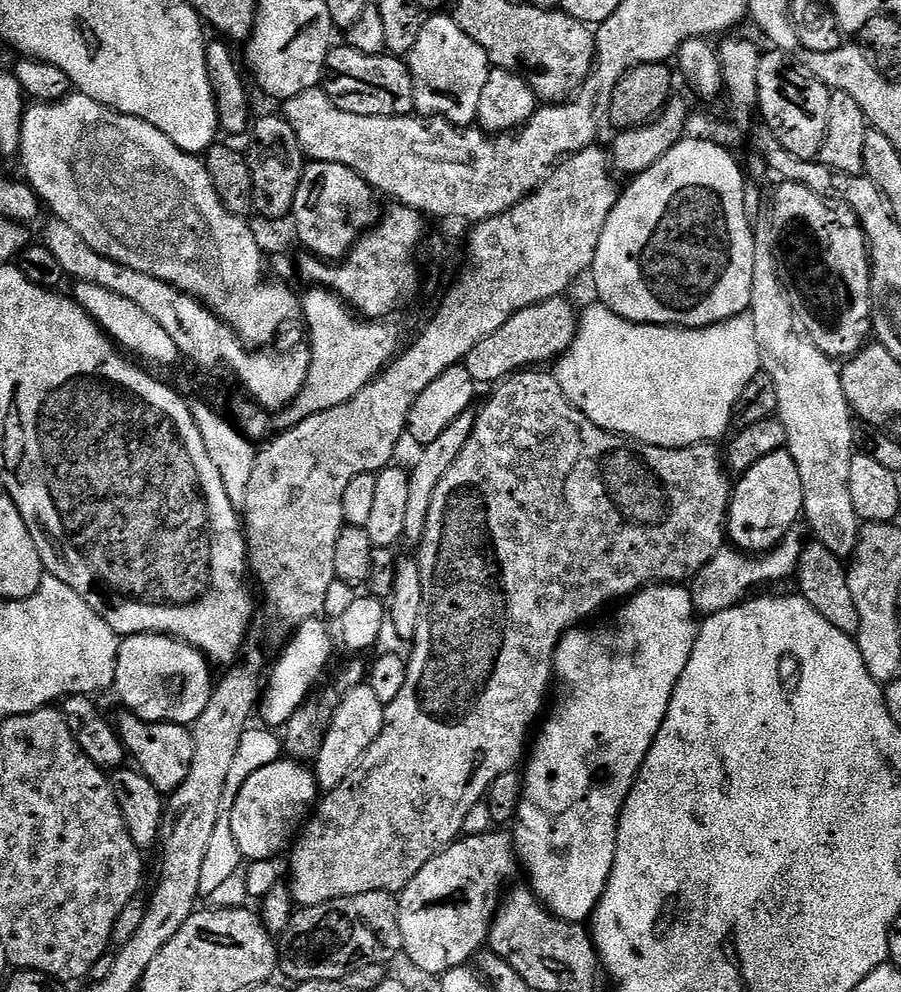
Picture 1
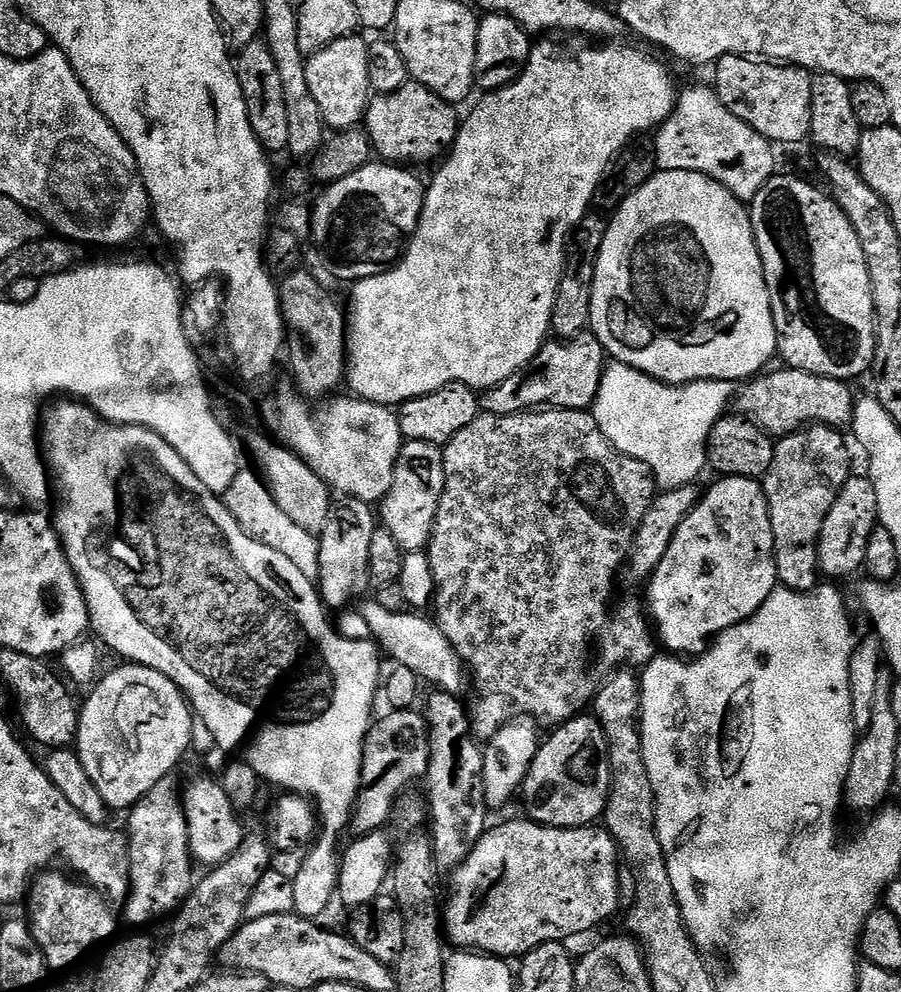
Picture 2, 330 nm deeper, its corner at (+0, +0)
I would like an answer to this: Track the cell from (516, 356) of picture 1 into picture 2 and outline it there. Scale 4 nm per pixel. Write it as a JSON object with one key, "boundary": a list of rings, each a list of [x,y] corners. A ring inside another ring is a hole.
{"boundary":[[[586,330],[573,340],[549,339],[541,346],[540,353],[528,363],[525,371],[506,378],[506,382],[487,389],[480,396],[480,411],[489,416],[509,416],[546,408],[591,409],[605,367],[604,347],[591,331]]]}

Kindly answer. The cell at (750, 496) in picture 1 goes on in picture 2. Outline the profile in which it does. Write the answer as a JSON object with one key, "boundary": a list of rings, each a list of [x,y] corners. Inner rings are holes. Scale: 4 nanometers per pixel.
{"boundary":[[[726,476],[715,482],[717,484],[709,492],[701,495],[690,514],[686,514],[666,554],[662,554],[662,562],[658,562],[646,585],[646,608],[654,621],[655,635],[662,648],[664,643],[665,653],[681,658],[695,658],[707,652],[711,641],[749,620],[778,586],[774,566],[774,530],[770,526],[770,510],[763,483],[745,476]]]}

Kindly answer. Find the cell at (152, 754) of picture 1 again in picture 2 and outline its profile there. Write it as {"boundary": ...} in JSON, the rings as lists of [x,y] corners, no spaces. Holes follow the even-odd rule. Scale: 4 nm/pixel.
{"boundary":[[[196,776],[182,788],[184,814],[188,827],[188,848],[197,865],[215,866],[230,858],[238,846],[242,846],[246,829],[240,825],[238,809],[226,798],[226,790],[219,779],[212,776]]]}

